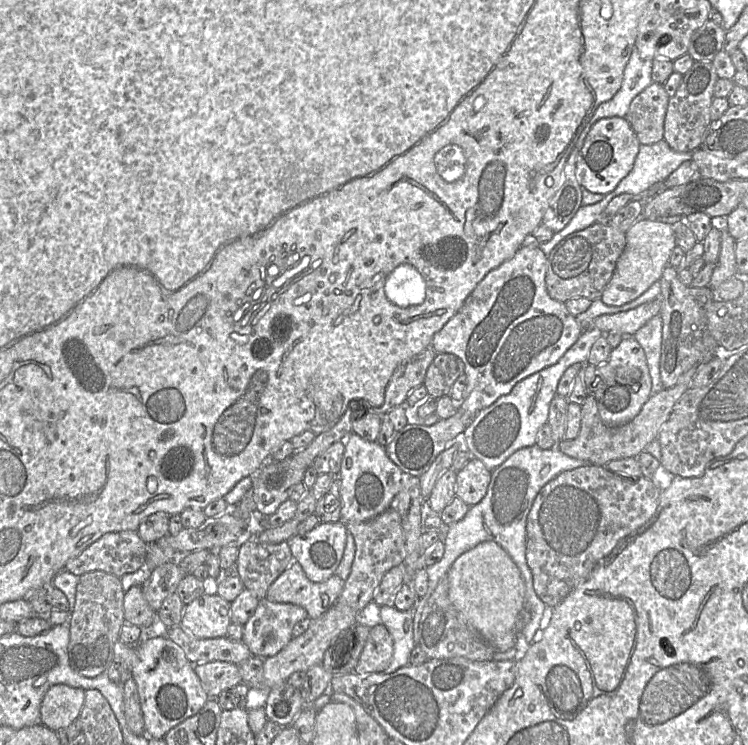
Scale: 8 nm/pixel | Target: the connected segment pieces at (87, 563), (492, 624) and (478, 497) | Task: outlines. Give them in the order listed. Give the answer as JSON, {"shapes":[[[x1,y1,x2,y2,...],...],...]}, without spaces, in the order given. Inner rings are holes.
{"shapes":[[[126,530,107,533,90,544,77,557,70,559,65,564,64,570,77,576,99,570,121,578,125,574,146,568,148,546,136,531]],[[484,541,461,554,447,572,449,599,458,613,496,651,515,647,517,622,524,612,525,583,520,569,496,542]],[[472,458,457,472,455,494,470,507,479,503,487,492,491,472,482,461]]]}

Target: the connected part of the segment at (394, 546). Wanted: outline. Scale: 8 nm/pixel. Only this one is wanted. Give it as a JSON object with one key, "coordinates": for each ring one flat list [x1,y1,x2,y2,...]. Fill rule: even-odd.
{"coordinates":[[393,507,364,522,345,523,353,535,356,553,351,572,343,591,335,603,361,611,374,600,374,594,383,576,393,567,403,563,406,556,405,537,400,514]]}

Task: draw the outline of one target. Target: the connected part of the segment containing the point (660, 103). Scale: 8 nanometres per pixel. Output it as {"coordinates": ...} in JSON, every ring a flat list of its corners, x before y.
{"coordinates":[[653,82,631,102,625,118,640,144,651,145,663,139,669,99,664,86]]}

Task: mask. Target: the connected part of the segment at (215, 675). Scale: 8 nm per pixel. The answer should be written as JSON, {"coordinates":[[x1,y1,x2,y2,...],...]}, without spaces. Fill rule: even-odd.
{"coordinates":[[212,661,194,665,195,673,208,697,217,697,225,690,242,683,237,664]]}

